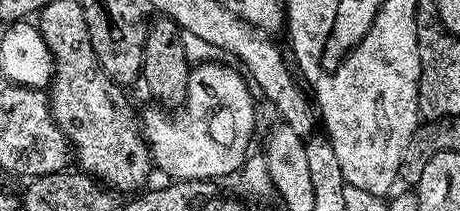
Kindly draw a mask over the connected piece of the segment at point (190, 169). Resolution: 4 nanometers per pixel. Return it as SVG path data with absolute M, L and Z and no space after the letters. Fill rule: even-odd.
M215 61L191 66L186 97L175 115L165 115L158 105L150 105L154 107L140 115L142 137L149 146L153 166L171 175L171 180L219 181L233 171L235 174L248 158L250 134L254 131L252 87L224 64Z

